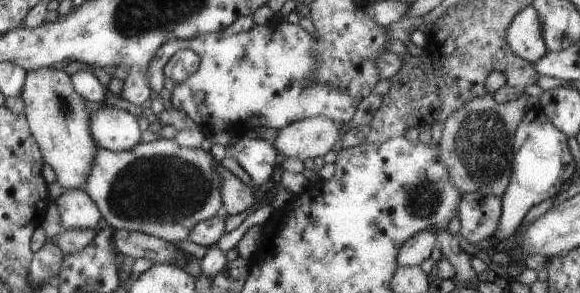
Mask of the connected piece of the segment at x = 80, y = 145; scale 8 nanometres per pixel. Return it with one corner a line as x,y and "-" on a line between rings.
52,66
30,70
22,92
26,116
30,130
33,132
37,146
40,146
42,158
56,173
56,182
64,190
83,188
90,174
90,166
94,164
94,154
99,148
90,134
90,110
64,70

